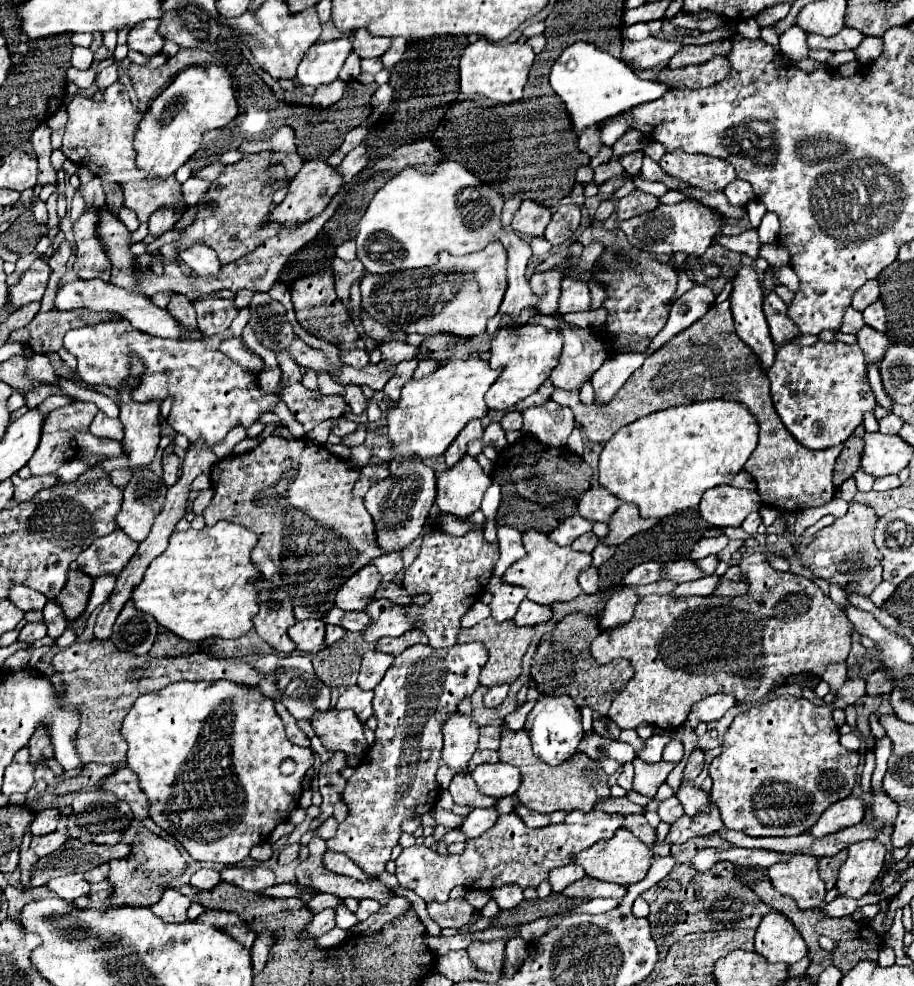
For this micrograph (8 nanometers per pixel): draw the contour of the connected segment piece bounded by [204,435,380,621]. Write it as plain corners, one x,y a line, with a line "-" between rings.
270,435
248,453
230,455
218,461
212,467
210,479
214,497
204,509
206,525
214,525
216,521
224,519
258,535
258,543
252,549
252,563
266,579
282,587
288,597
294,599
294,615
298,621
320,619
328,609
334,607
336,589
350,575
380,555
372,517
366,511
362,499
352,497
358,469
350,467
322,445
306,439
284,439

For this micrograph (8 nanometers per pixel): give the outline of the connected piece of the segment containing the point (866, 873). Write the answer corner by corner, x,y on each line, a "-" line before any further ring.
868,839
848,847
848,859
838,871
838,897
860,899
868,893
872,881
884,867
886,849
880,841

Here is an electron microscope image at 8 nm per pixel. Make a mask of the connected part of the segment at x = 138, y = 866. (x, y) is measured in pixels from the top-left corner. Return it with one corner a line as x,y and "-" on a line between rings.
142,827
138,833
140,833
140,837
136,837
132,841
132,845
130,845
132,849
128,853
128,859
112,859
112,863
110,863
108,881
114,887
114,893
112,893
112,905
114,907
118,907
118,905
148,907
148,905
156,903
164,891
162,875
168,875
168,879
170,879
174,875
180,875
186,867
184,859
180,857
178,849
174,847
174,843
170,843
164,837
154,835
146,827

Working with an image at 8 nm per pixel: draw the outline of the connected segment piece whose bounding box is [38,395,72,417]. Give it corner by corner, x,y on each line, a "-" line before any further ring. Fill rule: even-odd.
52,395
45,399
38,408
42,411
42,415
47,416
51,411
68,405
68,403
72,403
72,399
70,397
66,397
66,395

